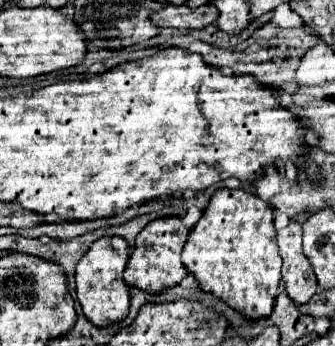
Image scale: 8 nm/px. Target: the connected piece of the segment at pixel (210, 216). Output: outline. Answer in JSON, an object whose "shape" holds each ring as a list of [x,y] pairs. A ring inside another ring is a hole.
{"shape":[[[218,189],[208,207],[204,209],[198,225],[190,231],[188,241],[182,251],[182,263],[196,277],[200,283],[200,289],[204,293],[212,293],[220,301],[224,301],[228,307],[244,315],[248,321],[264,319],[270,317],[274,309],[274,299],[278,295],[278,285],[280,285],[280,255],[278,255],[278,245],[276,245],[276,229],[272,223],[272,207],[258,199],[256,195],[244,191],[244,189]]]}

